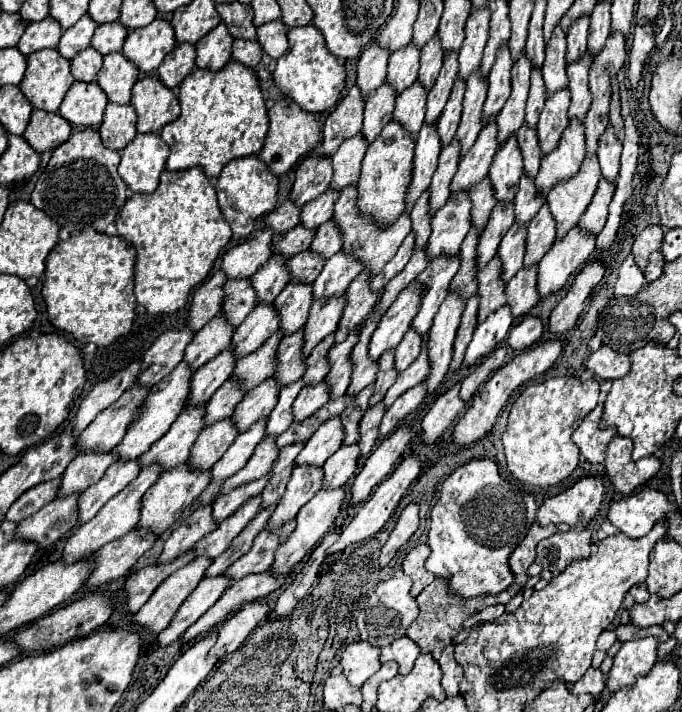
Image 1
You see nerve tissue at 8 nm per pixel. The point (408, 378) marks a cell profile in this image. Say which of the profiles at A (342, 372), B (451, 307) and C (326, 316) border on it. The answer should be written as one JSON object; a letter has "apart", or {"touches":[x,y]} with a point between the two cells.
{"A":"apart","B":{"touches":[428,357]},"C":"apart"}

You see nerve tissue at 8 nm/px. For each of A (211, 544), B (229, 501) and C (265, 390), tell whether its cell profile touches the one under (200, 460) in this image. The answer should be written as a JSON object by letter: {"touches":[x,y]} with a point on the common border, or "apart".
{"A":"apart","B":"apart","C":{"touches":[235,424]}}

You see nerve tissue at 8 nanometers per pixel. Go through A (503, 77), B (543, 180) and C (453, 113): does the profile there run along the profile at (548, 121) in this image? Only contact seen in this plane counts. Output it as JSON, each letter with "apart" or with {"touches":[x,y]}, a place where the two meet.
{"A":"apart","B":{"touches":[559,140]},"C":"apart"}

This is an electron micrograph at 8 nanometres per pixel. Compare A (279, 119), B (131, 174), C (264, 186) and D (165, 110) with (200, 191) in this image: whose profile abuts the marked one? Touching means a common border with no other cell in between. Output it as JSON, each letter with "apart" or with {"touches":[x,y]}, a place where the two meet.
{"A":"apart","B":{"touches":[155,188]},"C":{"touches":[220,209]},"D":"apart"}

